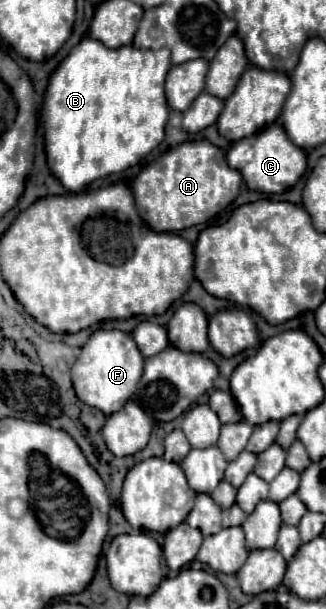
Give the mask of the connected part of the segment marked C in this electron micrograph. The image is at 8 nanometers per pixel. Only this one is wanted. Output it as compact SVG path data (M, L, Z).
M274 122L250 138L242 138L228 150L228 164L236 168L250 190L264 194L282 194L290 190L306 172L306 152L290 142L282 124Z

